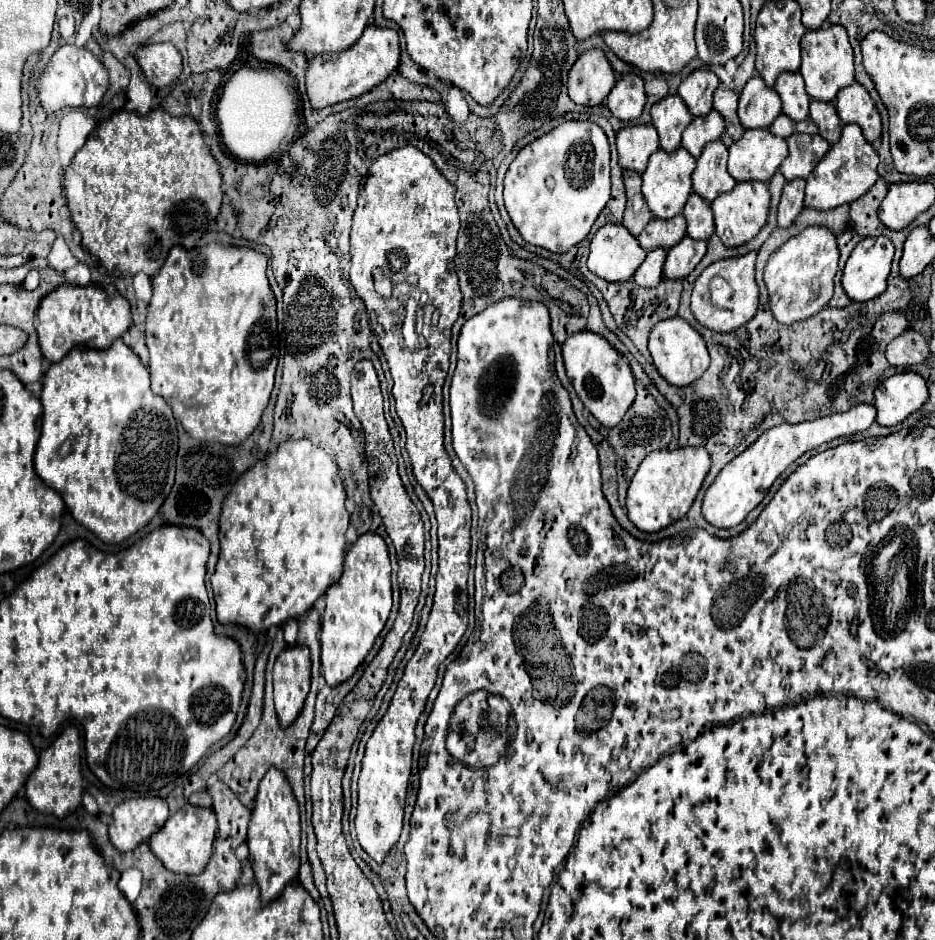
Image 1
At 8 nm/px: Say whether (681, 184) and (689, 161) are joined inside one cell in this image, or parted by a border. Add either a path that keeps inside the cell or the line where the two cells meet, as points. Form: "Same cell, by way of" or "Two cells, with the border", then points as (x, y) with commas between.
Same cell, by way of (686, 180)

